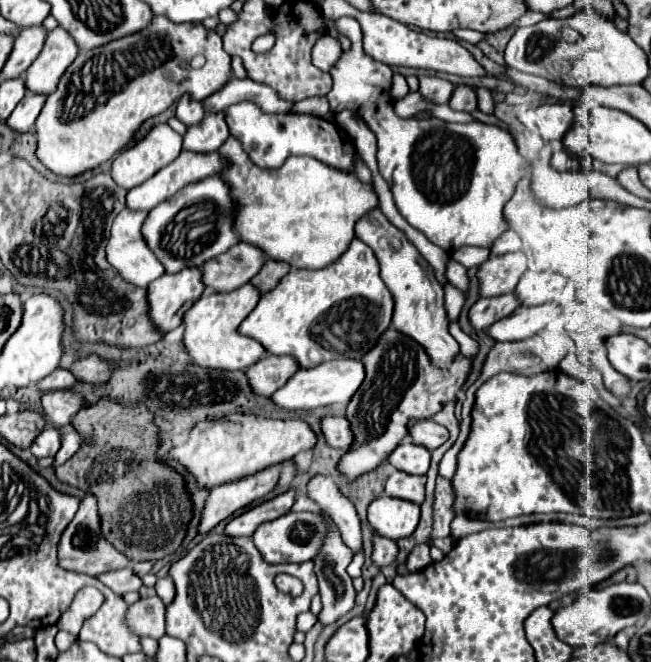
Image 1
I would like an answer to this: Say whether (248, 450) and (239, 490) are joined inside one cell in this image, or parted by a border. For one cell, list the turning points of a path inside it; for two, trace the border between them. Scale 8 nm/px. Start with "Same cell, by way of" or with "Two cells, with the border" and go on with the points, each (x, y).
Two cells, with the border (210, 490), (218, 485), (234, 482), (236, 479), (254, 475), (258, 471), (267, 470), (272, 465), (277, 465), (287, 460), (292, 461)

